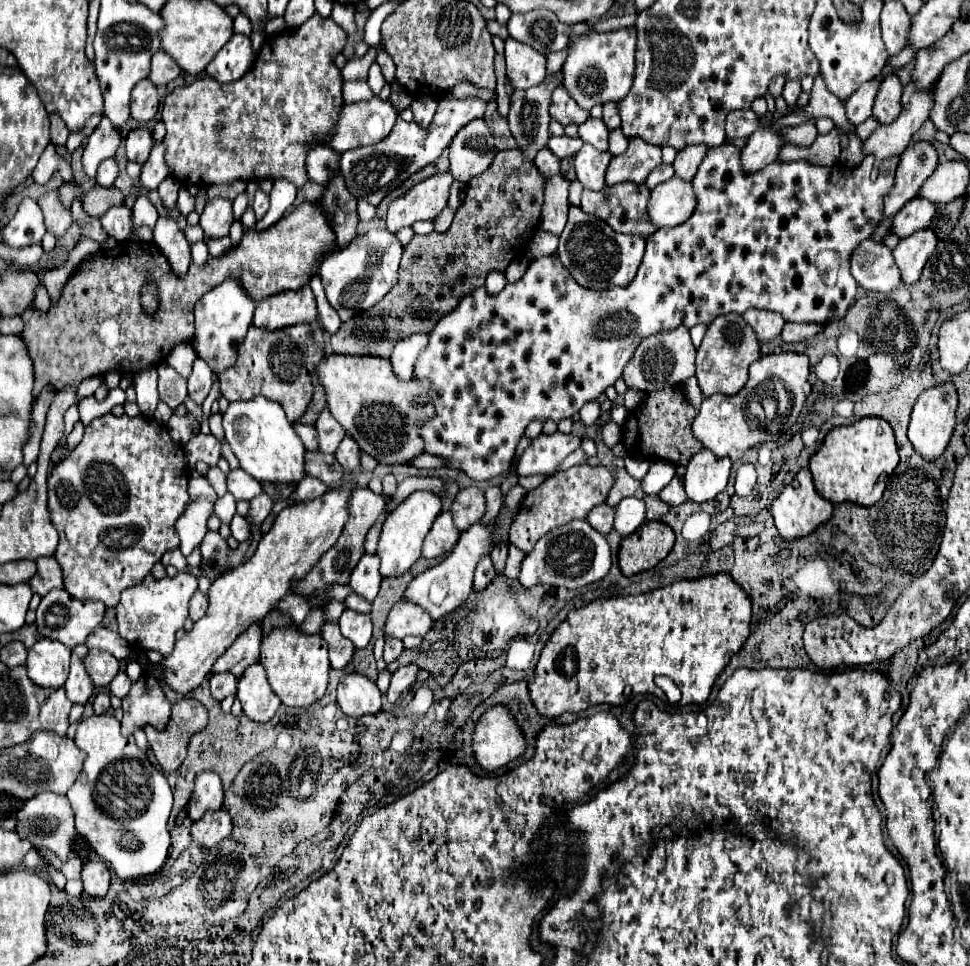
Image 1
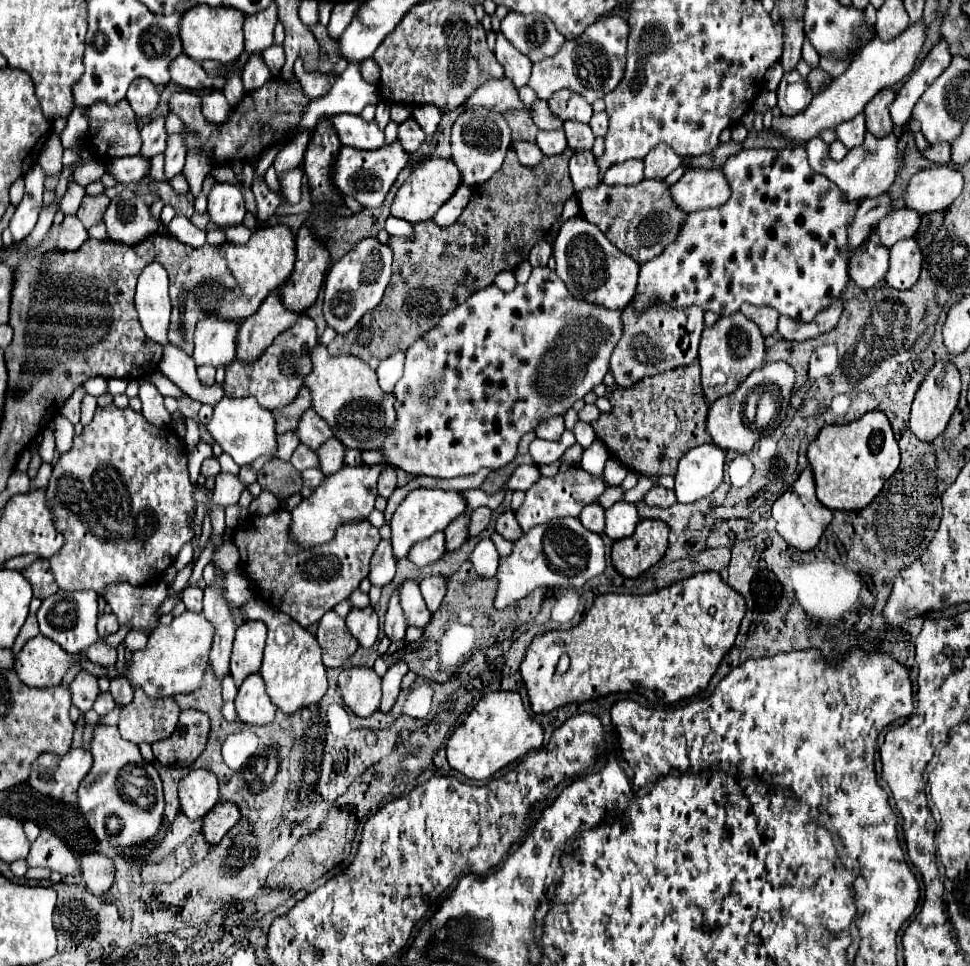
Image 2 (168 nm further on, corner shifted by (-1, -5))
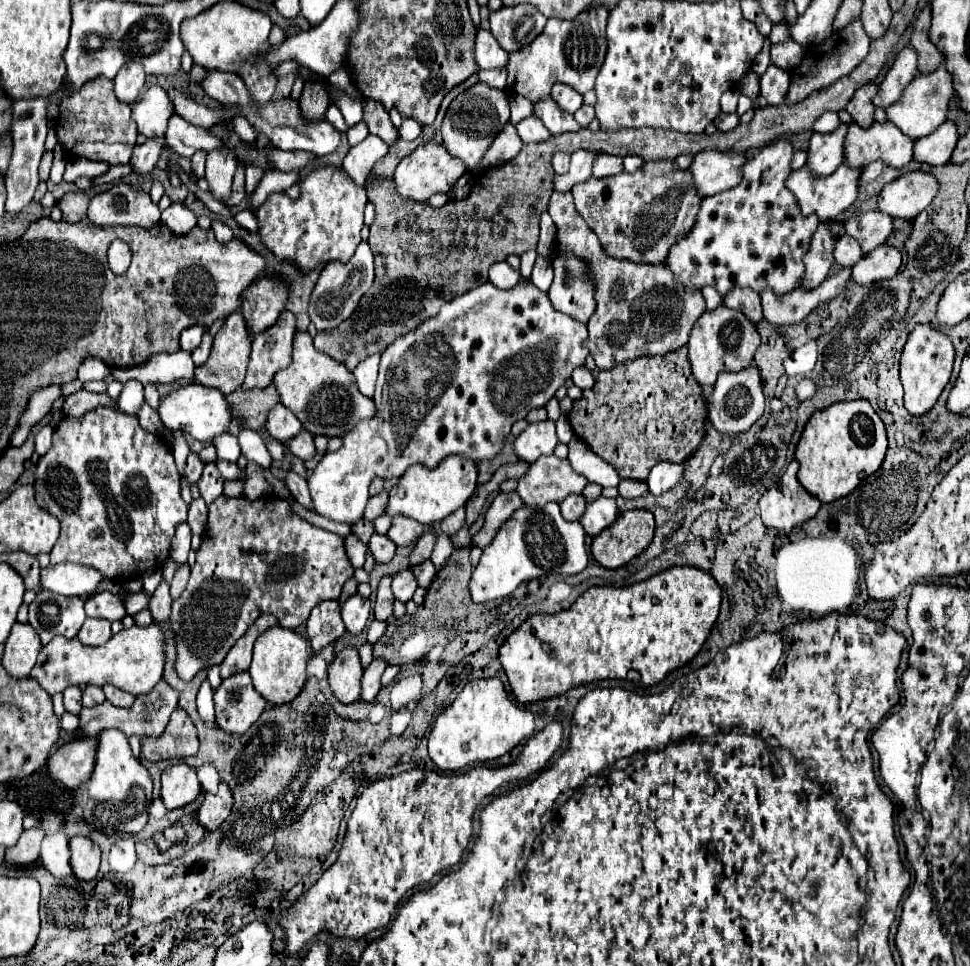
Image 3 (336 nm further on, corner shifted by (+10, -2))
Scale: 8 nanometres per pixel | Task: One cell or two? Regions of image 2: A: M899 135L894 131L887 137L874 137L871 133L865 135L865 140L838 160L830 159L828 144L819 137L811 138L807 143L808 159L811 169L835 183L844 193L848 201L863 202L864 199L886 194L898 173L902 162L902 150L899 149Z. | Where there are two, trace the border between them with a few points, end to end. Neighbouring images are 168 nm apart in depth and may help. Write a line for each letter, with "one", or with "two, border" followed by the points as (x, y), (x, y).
A: one

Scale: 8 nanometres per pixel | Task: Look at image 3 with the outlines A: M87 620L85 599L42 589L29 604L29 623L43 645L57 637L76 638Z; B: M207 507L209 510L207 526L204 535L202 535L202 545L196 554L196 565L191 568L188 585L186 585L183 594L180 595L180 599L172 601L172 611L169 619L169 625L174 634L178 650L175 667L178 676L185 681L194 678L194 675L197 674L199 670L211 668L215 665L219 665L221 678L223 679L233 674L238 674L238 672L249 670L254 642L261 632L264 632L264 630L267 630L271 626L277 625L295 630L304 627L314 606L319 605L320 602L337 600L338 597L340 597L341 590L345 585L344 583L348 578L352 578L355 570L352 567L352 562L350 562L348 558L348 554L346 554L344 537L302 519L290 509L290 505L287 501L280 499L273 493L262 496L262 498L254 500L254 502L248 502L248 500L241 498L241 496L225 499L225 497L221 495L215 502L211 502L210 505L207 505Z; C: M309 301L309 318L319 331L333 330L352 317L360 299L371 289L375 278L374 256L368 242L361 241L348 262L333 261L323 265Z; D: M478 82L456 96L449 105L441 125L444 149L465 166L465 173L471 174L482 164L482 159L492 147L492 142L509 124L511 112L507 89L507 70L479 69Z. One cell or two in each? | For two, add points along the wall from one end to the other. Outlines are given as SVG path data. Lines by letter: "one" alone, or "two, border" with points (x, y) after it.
A: one
B: two, border (278, 624), (271, 614), (264, 613), (260, 615), (229, 648), (220, 664)
C: one
D: two, border (478, 81), (492, 88), (503, 88), (505, 90)

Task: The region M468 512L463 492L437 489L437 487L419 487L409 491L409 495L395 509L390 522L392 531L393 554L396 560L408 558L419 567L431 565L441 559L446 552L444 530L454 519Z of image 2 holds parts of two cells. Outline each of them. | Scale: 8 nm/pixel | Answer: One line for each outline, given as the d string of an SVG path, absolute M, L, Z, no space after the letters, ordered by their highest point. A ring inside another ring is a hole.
M419 487L409 491L409 495L395 509L390 522L392 531L390 541L396 560L407 558L414 543L423 541L438 531L444 531L451 521L465 512L468 512L468 505L461 491L437 487Z
M438 531L431 537L414 543L407 558L415 565L423 567L435 563L437 559L441 559L445 552L445 534L443 531Z

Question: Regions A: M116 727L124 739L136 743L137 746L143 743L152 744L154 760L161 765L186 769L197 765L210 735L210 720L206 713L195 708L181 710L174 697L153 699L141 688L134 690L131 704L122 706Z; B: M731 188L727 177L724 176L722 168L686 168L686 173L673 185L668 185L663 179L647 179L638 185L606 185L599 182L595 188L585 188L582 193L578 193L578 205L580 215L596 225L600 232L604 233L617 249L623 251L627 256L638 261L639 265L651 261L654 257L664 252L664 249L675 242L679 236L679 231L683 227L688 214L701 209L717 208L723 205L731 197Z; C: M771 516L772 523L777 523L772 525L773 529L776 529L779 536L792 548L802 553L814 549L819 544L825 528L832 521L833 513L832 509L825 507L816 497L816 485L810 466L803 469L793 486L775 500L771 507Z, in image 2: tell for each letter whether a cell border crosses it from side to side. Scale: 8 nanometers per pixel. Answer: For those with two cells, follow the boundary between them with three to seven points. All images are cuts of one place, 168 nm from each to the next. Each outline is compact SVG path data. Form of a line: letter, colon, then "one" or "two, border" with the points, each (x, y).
A: two, border (182, 710), (179, 713), (175, 728), (168, 737), (152, 744)
B: two, border (670, 186), (671, 198), (687, 214)
C: one

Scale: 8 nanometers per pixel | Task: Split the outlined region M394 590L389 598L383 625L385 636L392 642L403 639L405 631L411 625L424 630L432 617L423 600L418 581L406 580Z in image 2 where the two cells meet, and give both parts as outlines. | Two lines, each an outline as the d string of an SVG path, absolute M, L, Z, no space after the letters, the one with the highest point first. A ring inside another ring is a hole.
M406 580L400 586L400 606L408 625L424 630L432 613L426 607L418 581Z
M398 586L394 590L391 598L389 598L387 612L385 613L385 624L383 625L385 636L390 638L392 642L403 639L405 631L409 627L408 621L404 617L404 611L400 606L400 587Z

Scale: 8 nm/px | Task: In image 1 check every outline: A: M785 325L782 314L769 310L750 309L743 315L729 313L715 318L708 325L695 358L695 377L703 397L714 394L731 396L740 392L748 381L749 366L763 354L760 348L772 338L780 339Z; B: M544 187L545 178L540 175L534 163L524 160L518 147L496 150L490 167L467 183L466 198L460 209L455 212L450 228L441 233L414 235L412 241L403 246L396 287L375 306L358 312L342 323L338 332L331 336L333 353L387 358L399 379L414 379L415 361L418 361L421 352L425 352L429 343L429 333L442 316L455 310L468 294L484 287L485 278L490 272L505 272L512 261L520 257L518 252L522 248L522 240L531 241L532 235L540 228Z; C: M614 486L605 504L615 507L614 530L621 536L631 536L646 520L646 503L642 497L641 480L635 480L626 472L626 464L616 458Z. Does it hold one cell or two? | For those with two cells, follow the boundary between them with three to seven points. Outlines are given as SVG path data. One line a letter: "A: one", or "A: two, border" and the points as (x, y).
A: two, border (743, 315), (745, 323), (763, 344)
B: two, border (428, 333), (415, 332), (402, 338), (392, 348), (389, 359)
C: two, border (641, 496), (629, 495), (614, 506)

